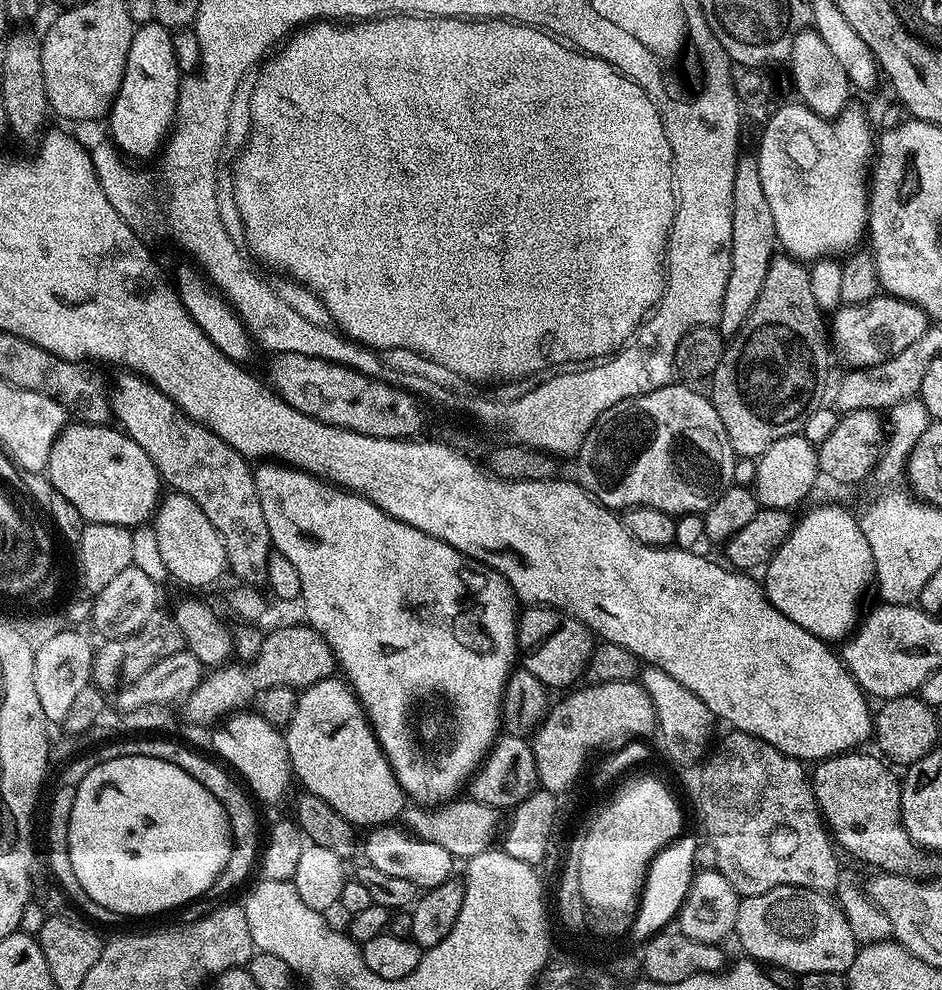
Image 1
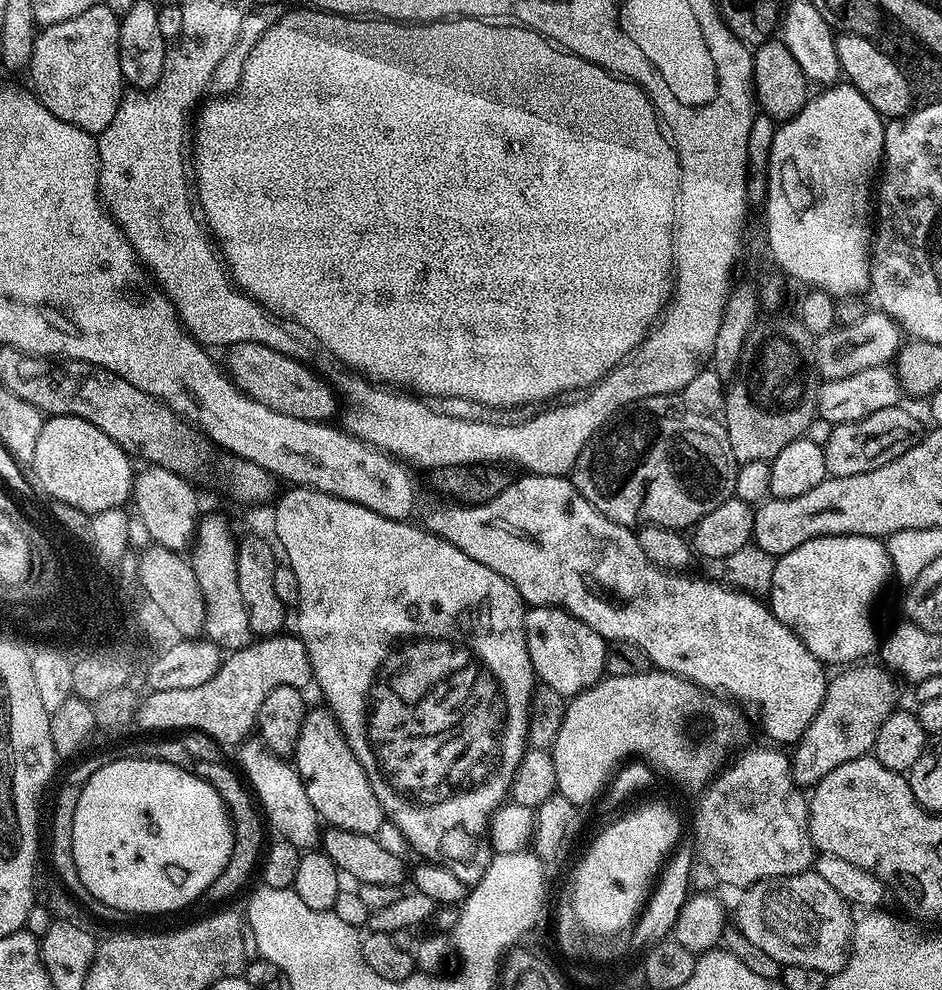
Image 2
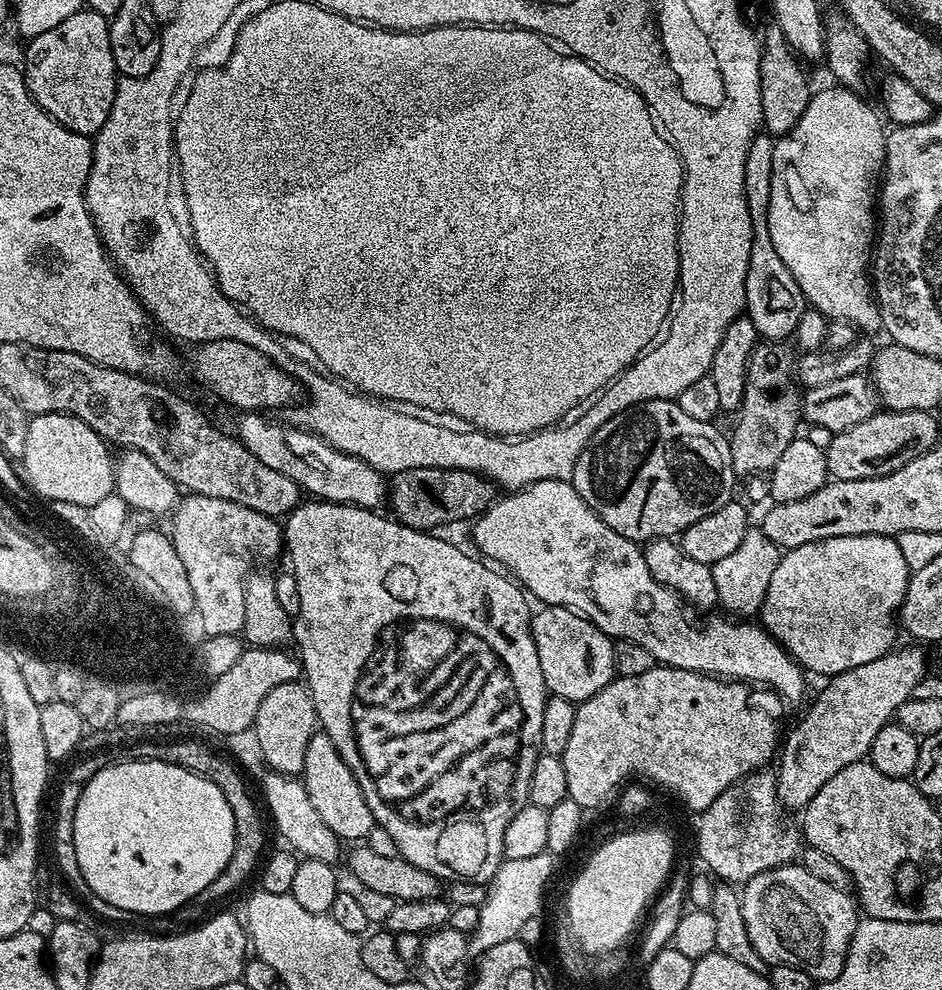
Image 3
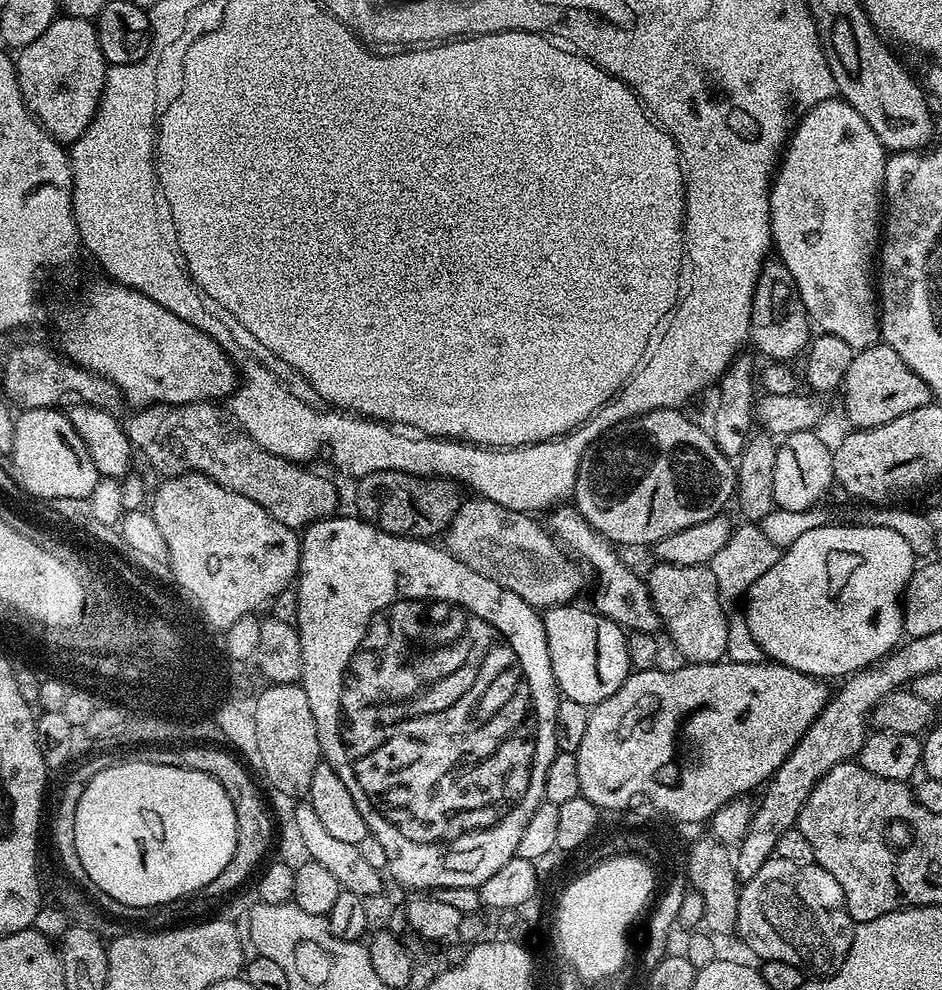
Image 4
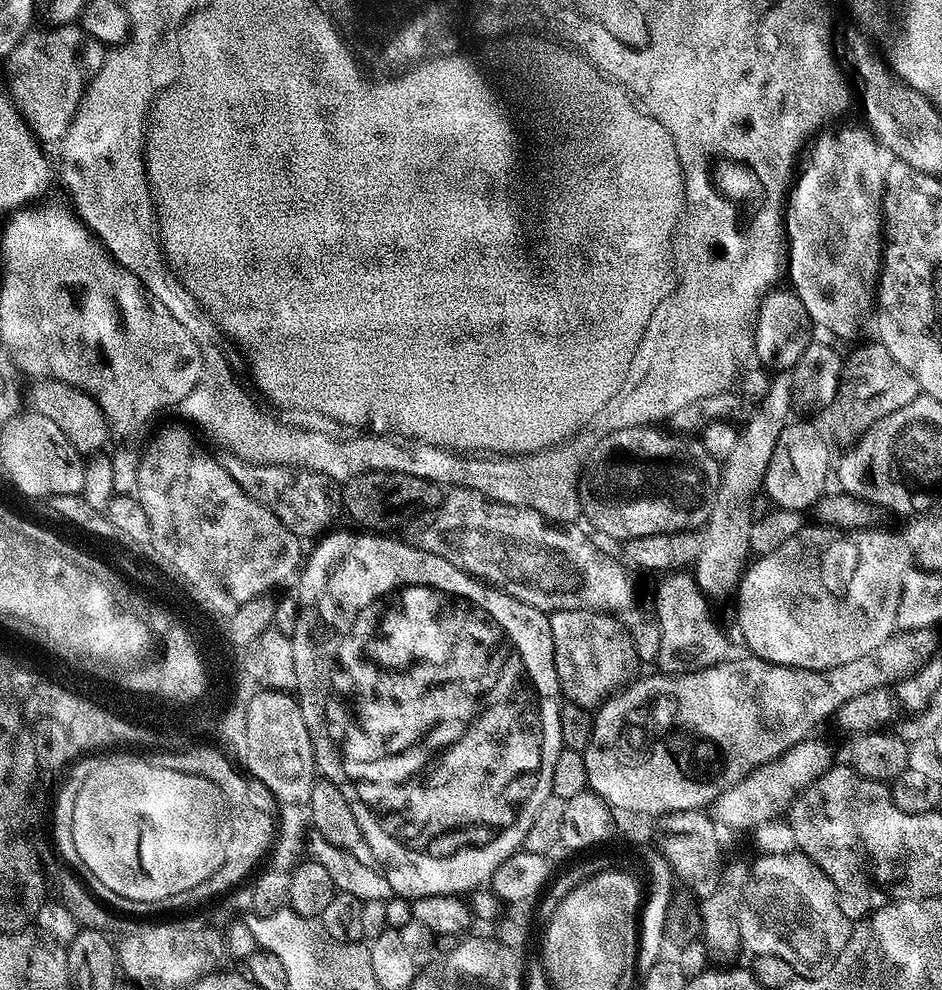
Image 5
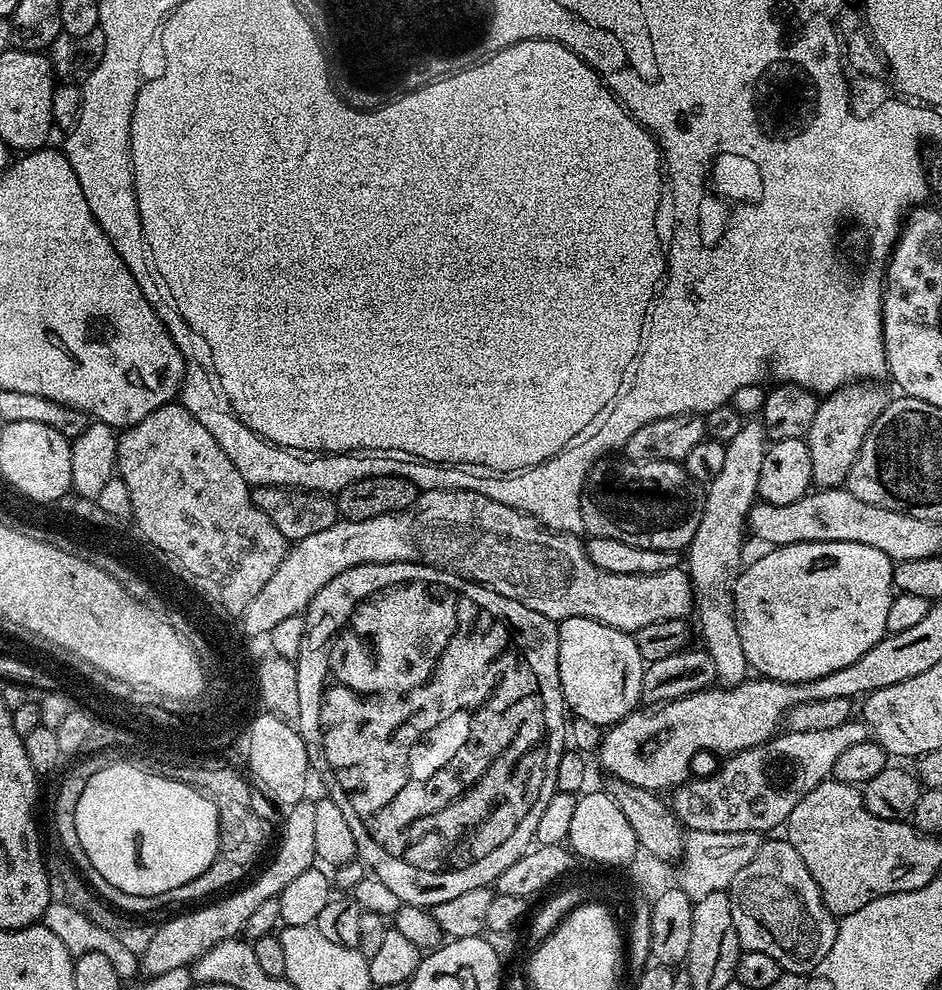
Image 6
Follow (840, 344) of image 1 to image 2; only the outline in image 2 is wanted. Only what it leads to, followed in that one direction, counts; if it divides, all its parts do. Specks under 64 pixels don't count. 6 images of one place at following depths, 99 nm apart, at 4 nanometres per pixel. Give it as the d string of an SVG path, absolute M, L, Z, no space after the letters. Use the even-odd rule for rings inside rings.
M870 310L855 322L843 323L817 337L816 352L820 375L827 380L842 379L862 370L887 365L902 346L902 329L879 310Z

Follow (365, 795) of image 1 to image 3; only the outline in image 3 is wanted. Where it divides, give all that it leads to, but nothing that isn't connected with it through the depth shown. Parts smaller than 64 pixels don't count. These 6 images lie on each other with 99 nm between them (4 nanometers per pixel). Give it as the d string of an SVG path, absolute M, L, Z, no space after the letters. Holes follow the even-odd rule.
M317 730L310 738L310 746L306 746L306 762L302 773L302 783L306 794L310 794L310 802L314 810L318 810L318 818L334 830L334 834L341 841L356 840L352 842L364 842L371 834L372 828L377 827L374 814L370 806L366 806L366 798L362 794L362 786L354 778L350 766L342 762L338 750L334 750L334 742L323 730Z

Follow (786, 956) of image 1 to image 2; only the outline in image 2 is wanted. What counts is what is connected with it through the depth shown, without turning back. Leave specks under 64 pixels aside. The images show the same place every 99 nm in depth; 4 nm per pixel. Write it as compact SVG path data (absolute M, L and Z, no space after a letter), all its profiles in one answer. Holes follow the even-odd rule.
M814 870L800 872L796 876L779 876L776 880L761 880L743 893L736 908L738 932L779 964L810 966L810 970L822 970L829 974L842 971L852 951L853 909L844 901L842 894L834 890Z

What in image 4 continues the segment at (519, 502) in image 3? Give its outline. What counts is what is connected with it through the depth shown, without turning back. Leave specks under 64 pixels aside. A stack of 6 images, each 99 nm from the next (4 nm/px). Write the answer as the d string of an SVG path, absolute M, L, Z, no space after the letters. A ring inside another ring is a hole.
M560 506L551 513L546 520L547 527L553 536L562 545L565 552L571 554L577 561L589 564L596 571L596 604L595 611L600 615L610 618L615 624L625 630L634 632L655 633L661 627L660 616L652 604L648 593L647 583L640 580L620 561L620 556L615 547L597 532L582 518L575 507Z

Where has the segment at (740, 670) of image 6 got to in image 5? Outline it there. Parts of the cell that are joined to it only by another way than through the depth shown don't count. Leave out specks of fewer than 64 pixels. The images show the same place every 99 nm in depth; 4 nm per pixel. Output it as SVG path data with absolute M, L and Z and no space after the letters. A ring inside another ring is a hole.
M777 375L771 381L769 392L754 412L747 417L744 428L739 429L740 437L730 453L730 458L722 461L718 472L716 497L710 510L710 518L704 523L700 538L700 553L694 565L696 585L700 591L713 601L723 596L731 597L740 587L740 577L750 563L750 530L754 521L752 503L756 495L761 495L766 466L770 466L770 454L782 434L784 425L789 423L792 408L789 391L789 377ZM724 468L724 469L723 469ZM749 556L749 557L748 557Z

